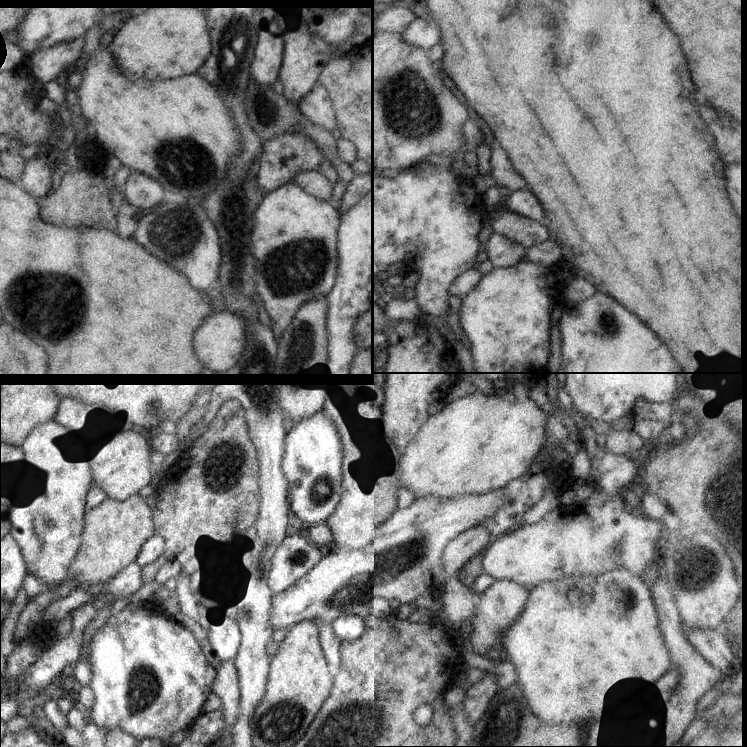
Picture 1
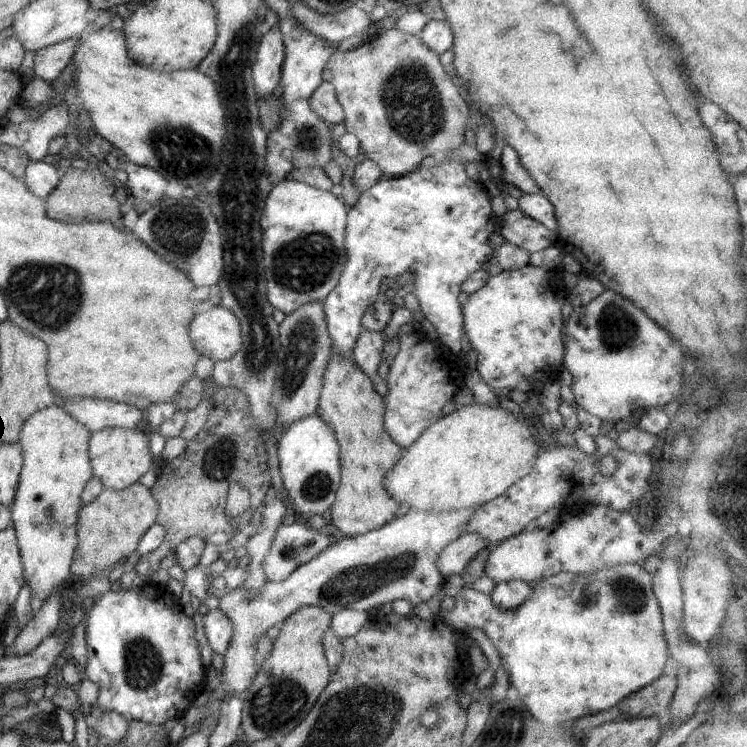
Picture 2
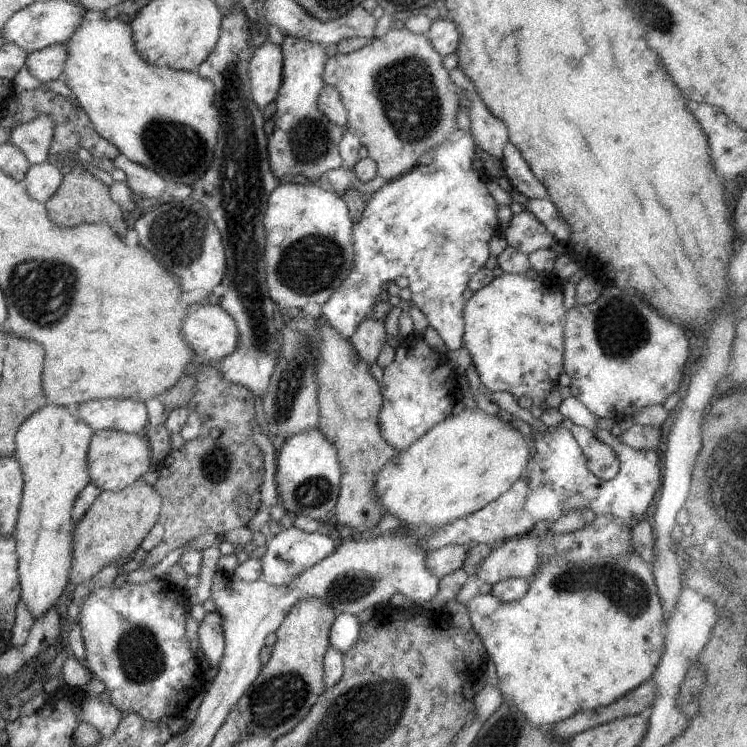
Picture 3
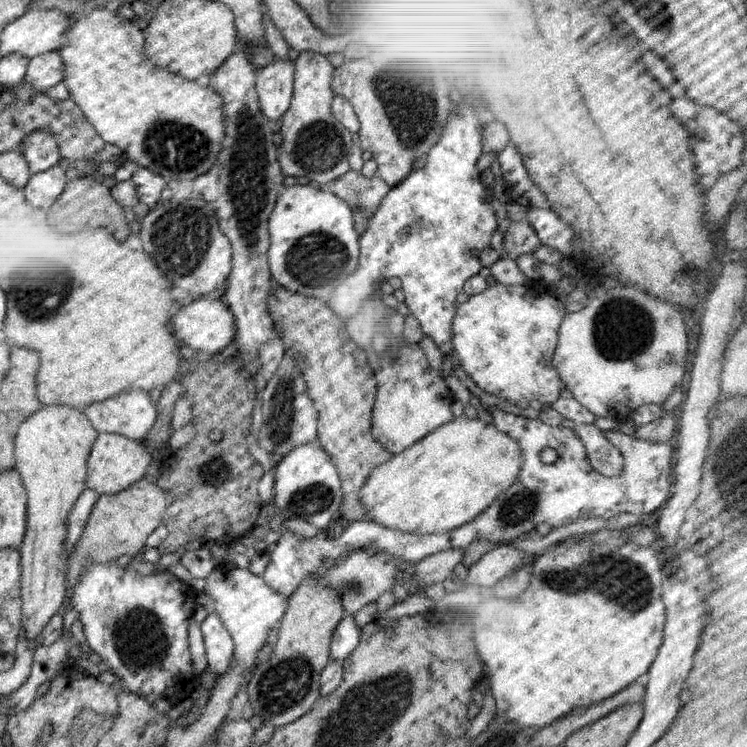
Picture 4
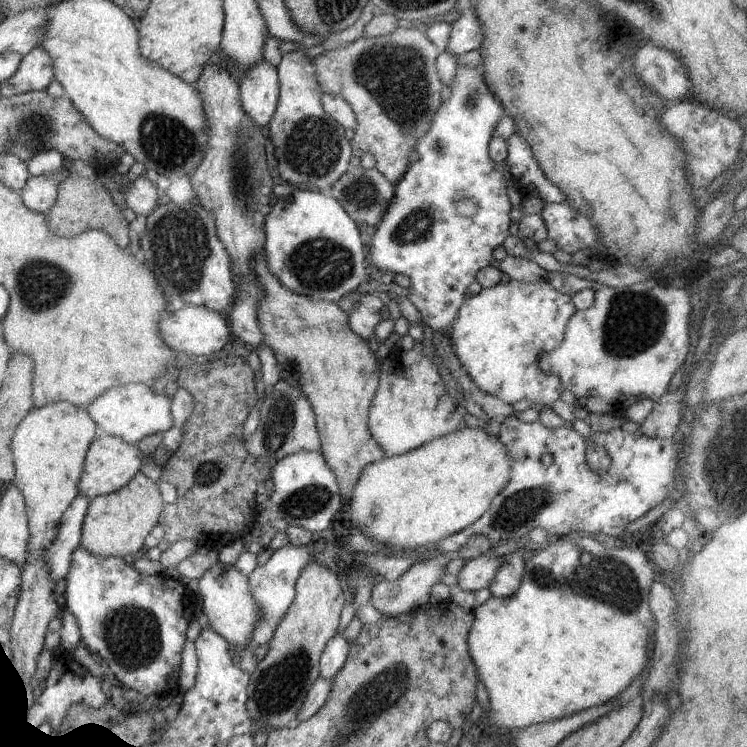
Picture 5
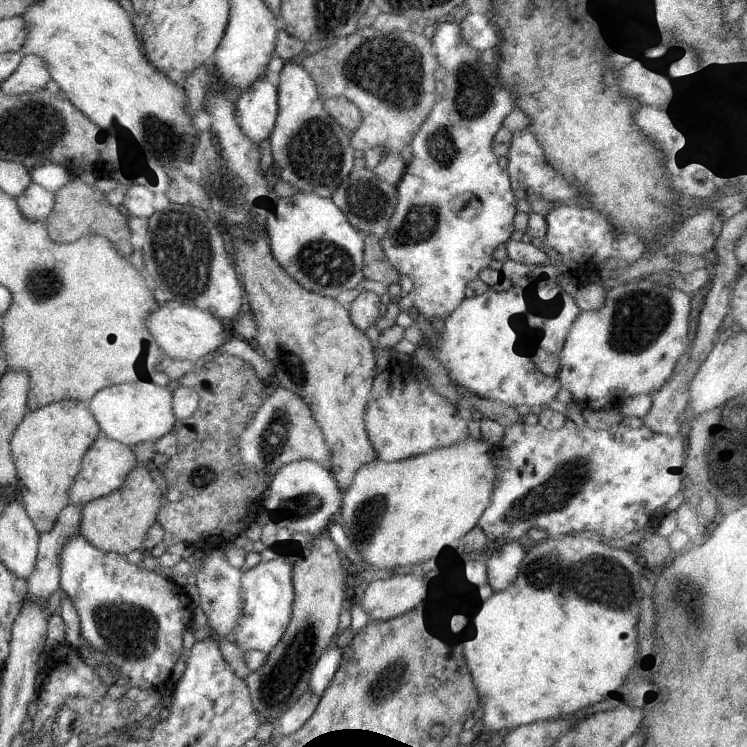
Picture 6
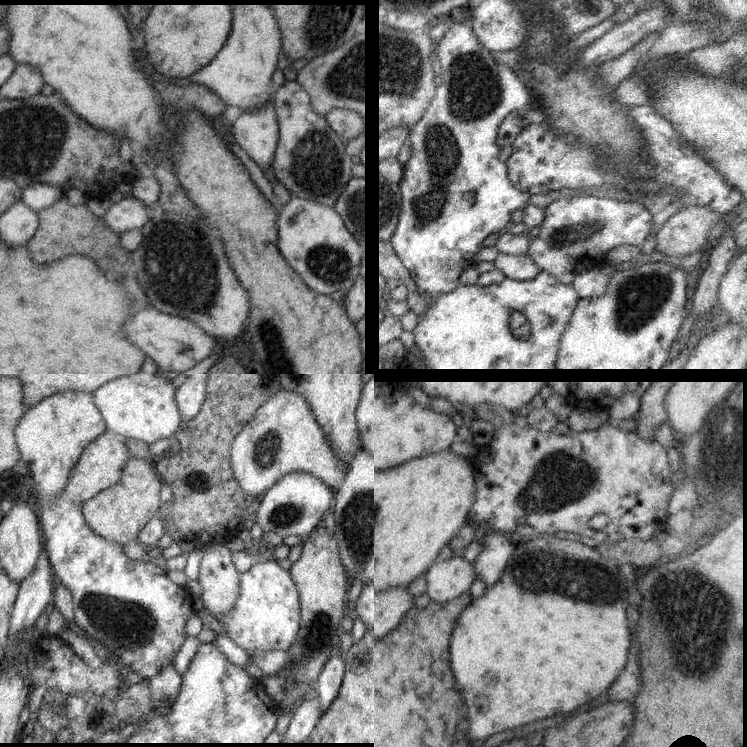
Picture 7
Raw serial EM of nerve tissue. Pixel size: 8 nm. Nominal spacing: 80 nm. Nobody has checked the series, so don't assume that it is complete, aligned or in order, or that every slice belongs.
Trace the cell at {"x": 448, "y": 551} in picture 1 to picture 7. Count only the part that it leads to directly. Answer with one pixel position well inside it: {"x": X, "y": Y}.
{"x": 377, "y": 614}

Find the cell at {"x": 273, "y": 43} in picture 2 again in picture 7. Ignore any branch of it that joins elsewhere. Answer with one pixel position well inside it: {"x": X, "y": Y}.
{"x": 256, "y": 131}

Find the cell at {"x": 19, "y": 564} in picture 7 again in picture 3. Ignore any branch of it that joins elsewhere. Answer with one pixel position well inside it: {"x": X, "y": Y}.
{"x": 4, "y": 482}

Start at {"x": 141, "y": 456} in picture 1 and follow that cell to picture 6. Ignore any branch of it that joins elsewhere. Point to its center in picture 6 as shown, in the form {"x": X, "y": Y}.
{"x": 104, "y": 466}

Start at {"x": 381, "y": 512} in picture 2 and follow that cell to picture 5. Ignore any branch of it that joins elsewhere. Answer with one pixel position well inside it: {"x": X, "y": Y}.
{"x": 316, "y": 350}

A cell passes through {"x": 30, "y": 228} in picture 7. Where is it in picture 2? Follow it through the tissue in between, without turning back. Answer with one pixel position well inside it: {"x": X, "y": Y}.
{"x": 40, "y": 178}

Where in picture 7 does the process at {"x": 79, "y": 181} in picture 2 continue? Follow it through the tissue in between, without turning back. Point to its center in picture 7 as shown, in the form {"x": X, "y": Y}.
{"x": 63, "y": 231}

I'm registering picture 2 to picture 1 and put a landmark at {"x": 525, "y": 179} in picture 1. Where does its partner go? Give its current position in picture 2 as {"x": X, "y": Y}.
{"x": 532, "y": 181}

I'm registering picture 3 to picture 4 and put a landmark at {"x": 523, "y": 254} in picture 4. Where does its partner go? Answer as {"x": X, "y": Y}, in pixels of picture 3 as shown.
{"x": 533, "y": 246}

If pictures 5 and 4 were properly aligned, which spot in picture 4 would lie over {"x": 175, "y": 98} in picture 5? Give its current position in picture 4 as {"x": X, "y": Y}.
{"x": 184, "y": 103}

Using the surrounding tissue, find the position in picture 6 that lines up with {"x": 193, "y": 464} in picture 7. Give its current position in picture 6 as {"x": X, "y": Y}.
{"x": 195, "y": 464}

